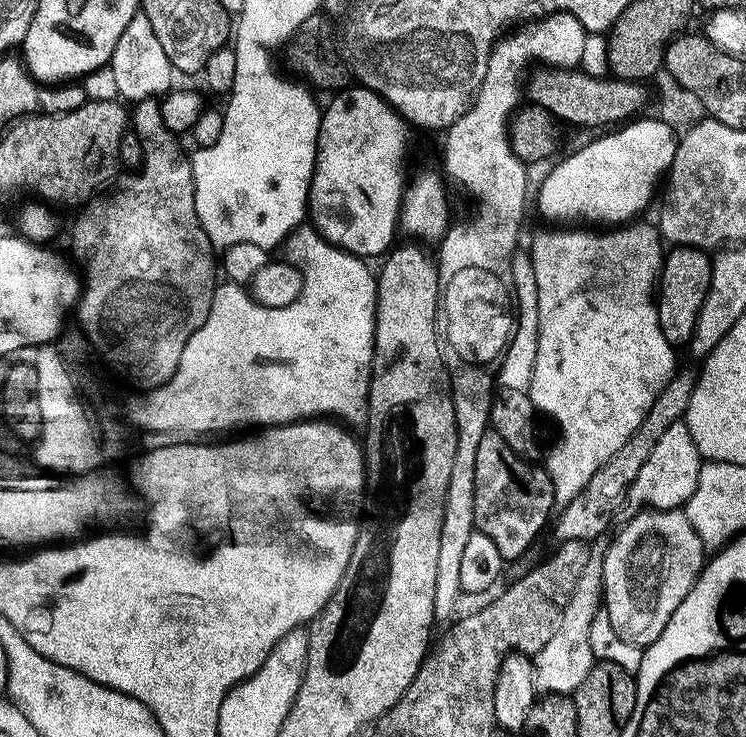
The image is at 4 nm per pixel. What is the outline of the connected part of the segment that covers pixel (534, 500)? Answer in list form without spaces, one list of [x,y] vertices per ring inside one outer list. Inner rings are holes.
[[[489,426],[486,434],[482,434],[482,443],[478,446],[476,477],[478,478],[477,525],[490,533],[494,542],[498,542],[500,552],[511,554],[519,551],[527,542],[528,535],[543,522],[545,516],[553,511],[557,503],[558,493],[554,490],[548,471],[541,466],[539,459],[517,454],[496,429]]]

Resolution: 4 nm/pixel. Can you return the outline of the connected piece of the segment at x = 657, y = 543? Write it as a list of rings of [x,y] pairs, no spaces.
[[[645,505],[632,509],[618,524],[605,529],[596,560],[602,602],[610,610],[618,634],[637,646],[653,644],[664,633],[670,614],[694,582],[706,551],[700,531],[681,509]]]

